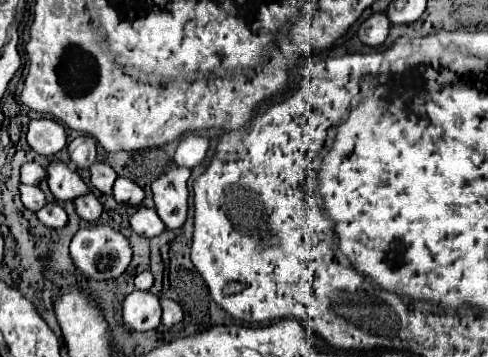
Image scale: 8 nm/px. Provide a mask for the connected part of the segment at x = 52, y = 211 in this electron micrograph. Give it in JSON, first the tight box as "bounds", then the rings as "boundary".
{"bounds":[36,203,68,229],"boundary":[[[58,203],[44,205],[36,215],[38,215],[40,223],[46,225],[46,227],[50,227],[50,229],[62,229],[66,225],[66,221],[68,221],[66,211]]]}

